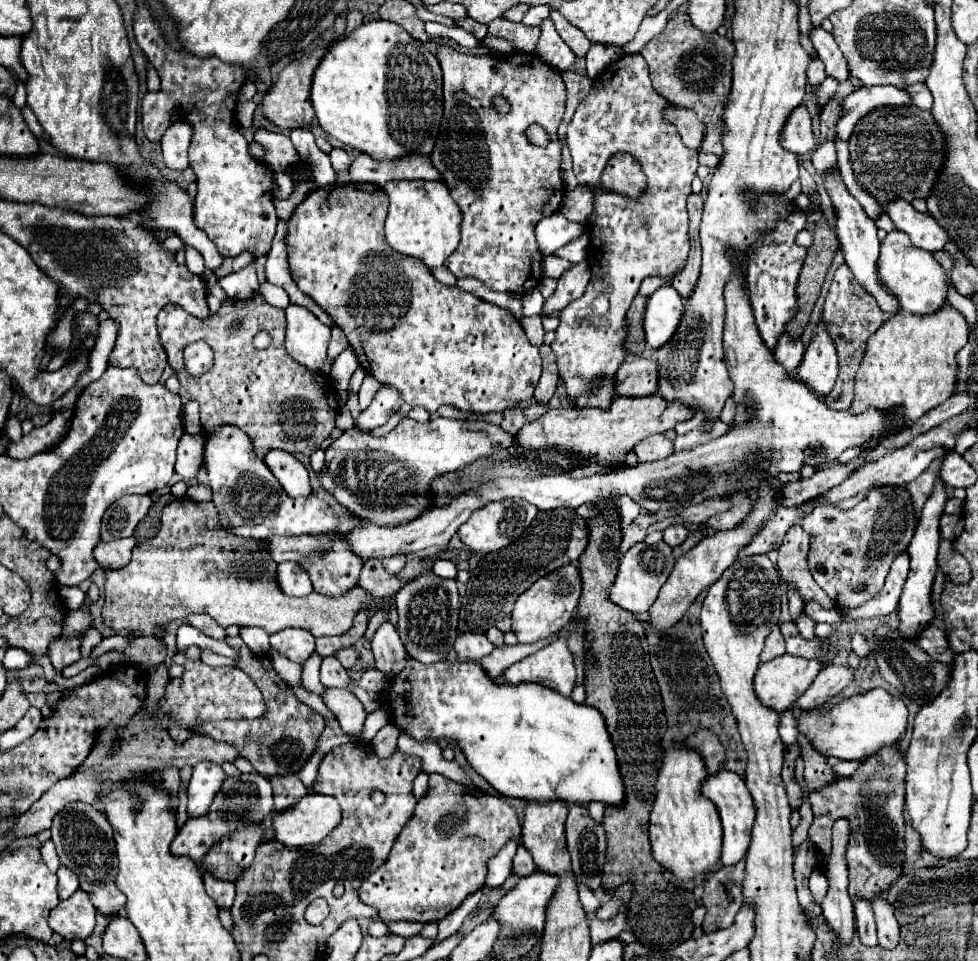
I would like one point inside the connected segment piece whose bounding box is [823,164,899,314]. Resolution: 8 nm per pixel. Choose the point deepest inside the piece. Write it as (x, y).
(858, 236)

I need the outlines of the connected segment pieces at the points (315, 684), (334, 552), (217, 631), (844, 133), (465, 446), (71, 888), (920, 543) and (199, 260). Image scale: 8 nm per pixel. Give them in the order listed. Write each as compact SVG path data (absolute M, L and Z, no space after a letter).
M313 652L305 662L303 662L303 676L301 676L301 684L315 694L321 694L325 690L325 686L319 682L319 666L321 666L321 658Z
M335 542L327 558L313 558L303 562L303 568L309 572L315 592L325 596L339 596L345 590L357 586L363 562L343 542Z
M191 614L187 616L187 622L191 626L195 626L197 630L201 630L203 634L215 638L215 640L223 640L225 638L225 628L221 628L213 618L209 618L207 614Z
M871 86L871 88L857 88L843 100L843 114L837 122L837 136L841 140L849 140L855 124L869 114L871 110L883 108L883 106L907 106L913 104L913 98L909 92L903 92L895 86Z
M439 416L429 422L403 418L385 438L361 436L347 430L325 450L325 466L319 472L319 482L351 514L363 516L379 526L397 526L415 518L429 504L423 494L433 478L455 472L511 444L511 434L485 422L459 422Z
M59 866L57 870L57 878L59 878L59 898L69 898L73 892L79 890L79 878L77 874L73 874L67 866Z
M935 480L935 488L933 488L929 500L923 506L919 526L915 530L915 536L913 536L909 548L907 548L909 556L911 556L911 570L909 570L909 578L905 582L905 588L903 588L903 594L901 594L901 600L899 600L901 624L899 624L897 630L909 640L915 638L919 634L919 630L933 620L933 608L931 608L929 596L931 596L933 576L935 576L935 570L937 570L937 544L941 540L941 536L939 536L939 516L943 514L945 500L947 500L945 484L941 480Z
M185 246L185 258L187 258L187 268L195 274L201 274L205 270L205 264L203 264L203 256L199 254L199 250L195 250L193 246Z

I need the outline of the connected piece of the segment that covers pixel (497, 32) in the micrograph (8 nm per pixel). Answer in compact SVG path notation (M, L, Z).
M503 16L495 18L495 22L489 24L489 34L511 42L521 52L535 52L535 46L539 44L539 26L525 26Z

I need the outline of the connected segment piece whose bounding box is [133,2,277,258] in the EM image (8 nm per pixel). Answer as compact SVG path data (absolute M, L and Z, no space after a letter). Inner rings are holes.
M139 2L135 16L135 38L149 62L161 78L161 92L147 94L141 102L143 130L151 142L161 140L169 128L171 108L179 108L185 120L193 124L193 140L189 146L189 164L197 176L195 196L195 224L217 246L221 256L237 256L247 250L253 258L267 256L277 226L275 198L275 172L257 162L249 152L243 134L233 126L235 104L239 88L243 86L245 72L239 66L225 64L217 58L195 58L185 50L171 50L163 38L149 10Z

